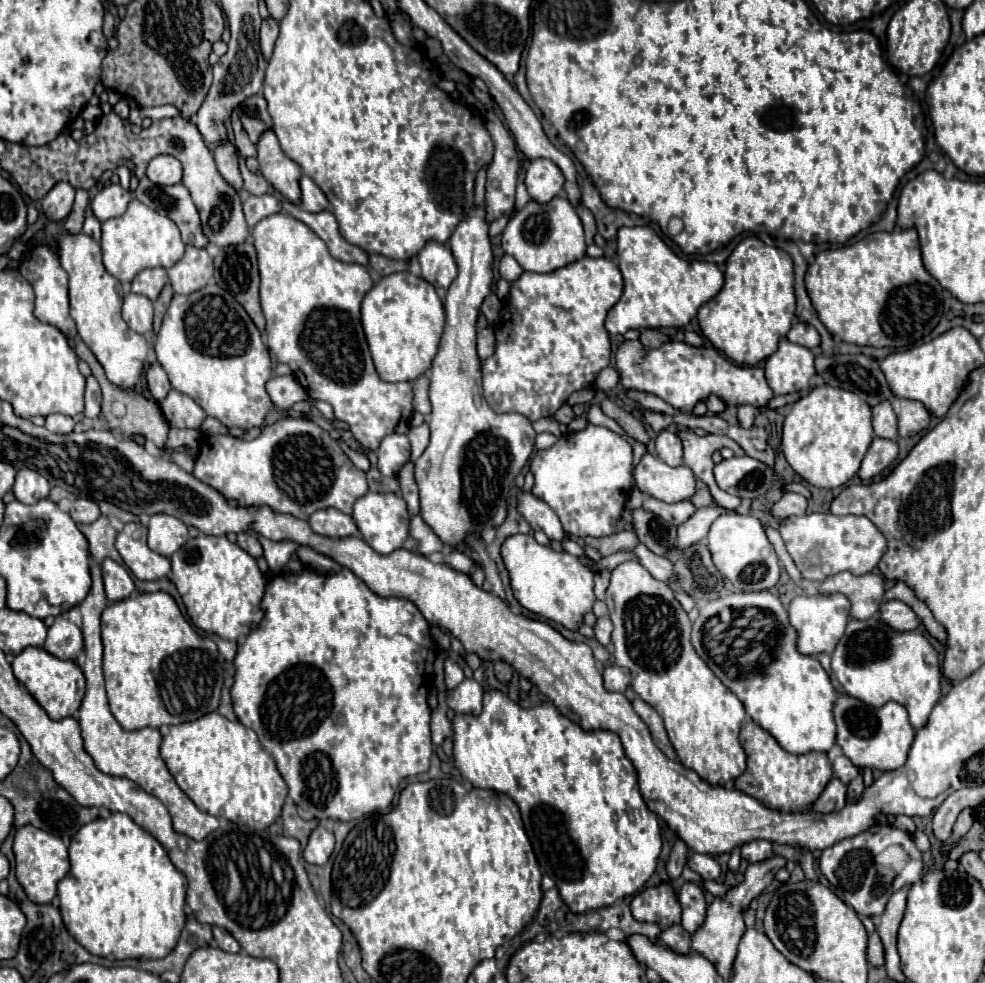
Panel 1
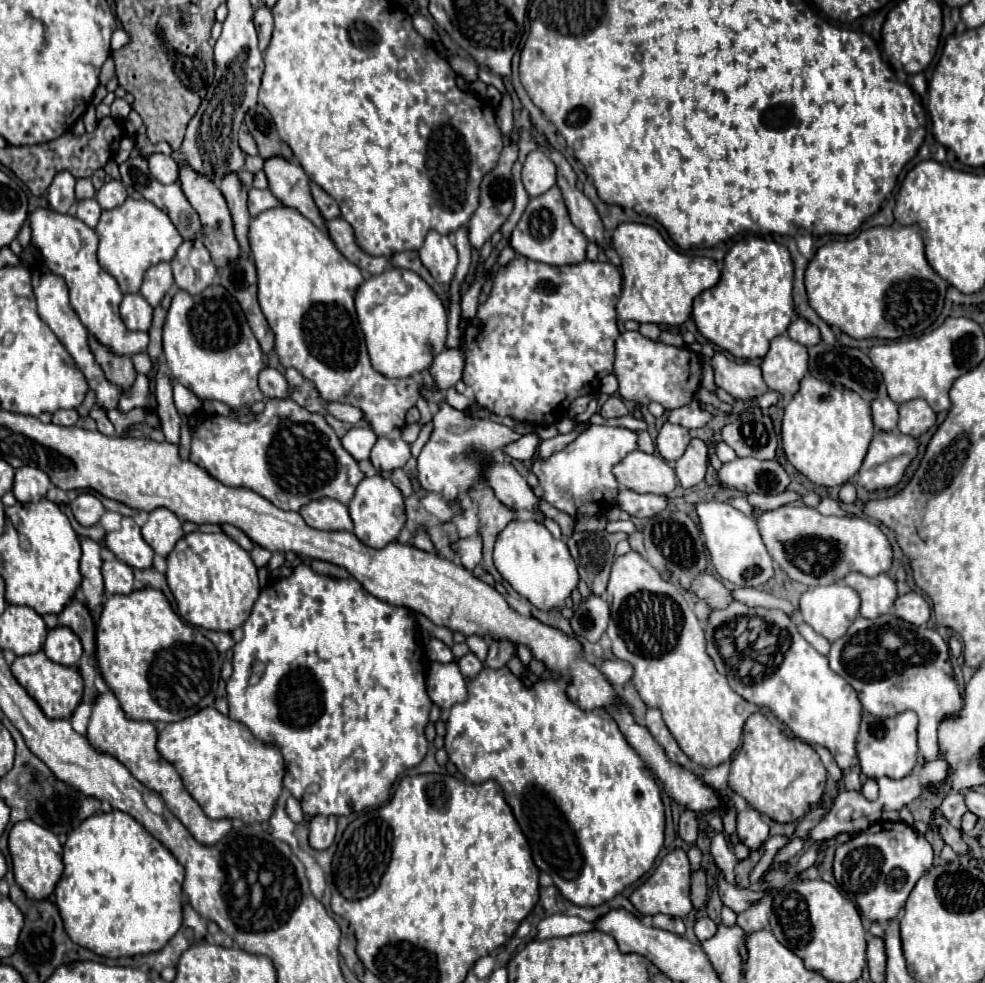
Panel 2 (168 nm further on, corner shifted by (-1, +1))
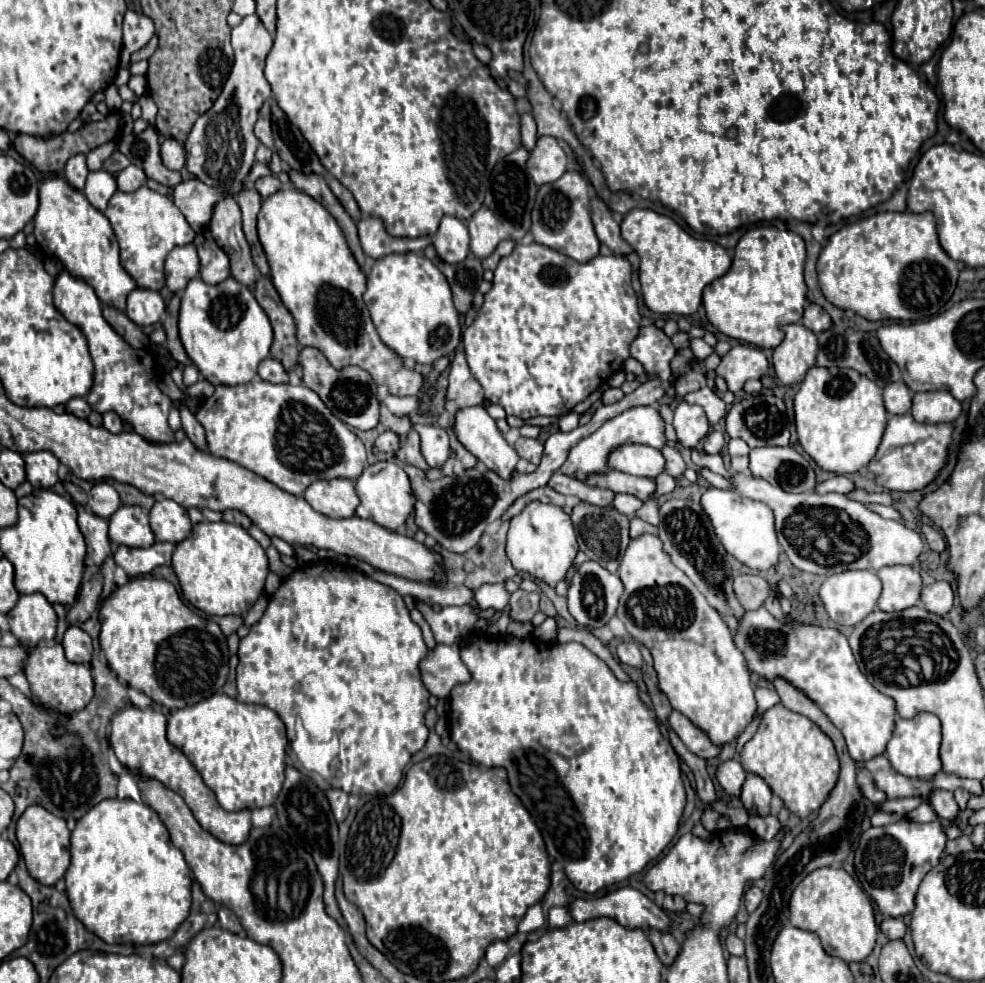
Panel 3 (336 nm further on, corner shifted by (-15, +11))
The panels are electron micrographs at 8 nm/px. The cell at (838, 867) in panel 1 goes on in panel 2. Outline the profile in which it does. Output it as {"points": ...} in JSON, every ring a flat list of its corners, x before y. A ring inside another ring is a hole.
{"points":[[900,821,870,825,858,837,842,843,834,857,834,877,842,891,850,893,862,915,876,923,892,921,900,915,916,881,932,867,932,847,924,835]]}

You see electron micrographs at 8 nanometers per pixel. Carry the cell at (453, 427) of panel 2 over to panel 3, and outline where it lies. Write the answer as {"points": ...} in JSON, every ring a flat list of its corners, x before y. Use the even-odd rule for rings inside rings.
{"points":[[413,424,422,441,422,455,430,467,442,469,442,465,448,459,448,449,450,449,450,439,439,437,439,428,433,425]]}

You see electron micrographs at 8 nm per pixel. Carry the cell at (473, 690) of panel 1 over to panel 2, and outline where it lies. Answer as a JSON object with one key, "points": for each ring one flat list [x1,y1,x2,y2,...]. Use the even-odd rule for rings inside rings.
{"points":[[432,663,426,675,426,691,442,711,448,711,456,703,464,703,466,683,458,669,458,663]]}

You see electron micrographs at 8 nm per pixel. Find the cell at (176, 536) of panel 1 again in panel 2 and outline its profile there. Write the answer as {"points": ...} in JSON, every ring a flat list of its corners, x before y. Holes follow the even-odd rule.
{"points":[[158,507,150,511,148,521,142,525,142,537,144,541,154,549,156,555,166,557,178,539,182,539,182,523,180,519,166,507]]}

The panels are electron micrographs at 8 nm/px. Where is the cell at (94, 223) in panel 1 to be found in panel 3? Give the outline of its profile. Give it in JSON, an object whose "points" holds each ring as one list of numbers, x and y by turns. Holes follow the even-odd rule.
{"points":[[100,169,100,171,94,171,88,175,84,195,92,207,96,207,98,211,104,211,114,193,116,193,116,181,110,173]]}

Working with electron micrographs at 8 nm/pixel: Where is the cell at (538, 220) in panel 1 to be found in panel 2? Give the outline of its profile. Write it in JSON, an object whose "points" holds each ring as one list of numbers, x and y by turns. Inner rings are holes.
{"points":[[554,185,550,191,530,199,516,229,512,231,510,245,514,247,514,251,518,255,524,255,532,261,540,261,540,263,546,263,552,267,564,267,564,265,582,263,586,259,588,241,572,225,568,211,566,211,566,205,564,205,564,199,562,199,562,191,558,185]]}

